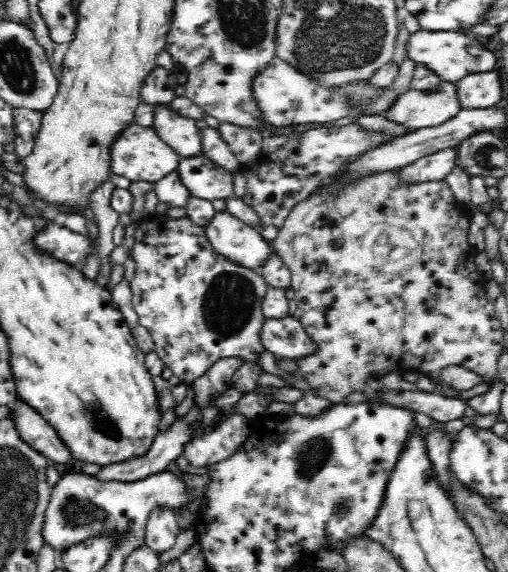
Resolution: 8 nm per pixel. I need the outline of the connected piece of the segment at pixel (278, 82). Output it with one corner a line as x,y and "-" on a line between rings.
276,57
267,62
256,78
252,79
251,91
263,122
272,126
299,126
312,122
337,124
355,116
381,114
400,95
392,87
372,90
367,86
367,80
338,90
326,90
309,76

